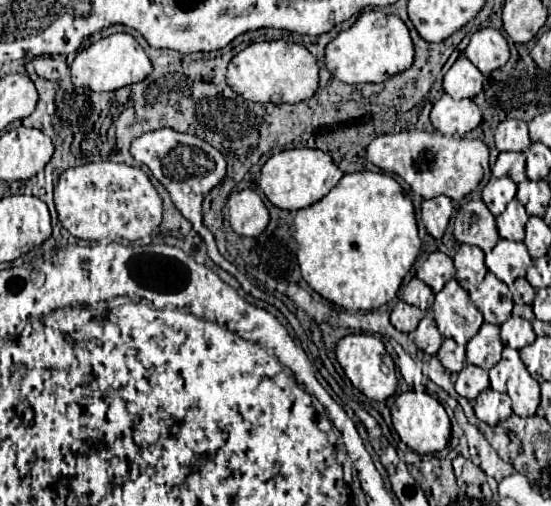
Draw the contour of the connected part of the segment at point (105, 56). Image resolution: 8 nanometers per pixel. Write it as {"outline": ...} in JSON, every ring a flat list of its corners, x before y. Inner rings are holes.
{"outline":[[113,33,83,49,75,57,75,61,71,63,71,81,77,87,87,87,91,91,115,91,119,87,143,81,151,71,151,61,145,55,143,47,135,41,135,37,131,37,129,33]]}

